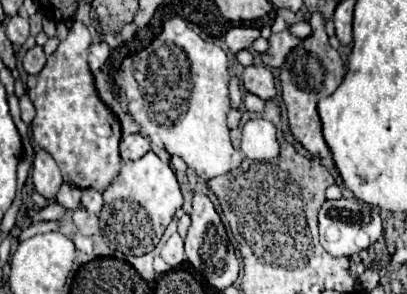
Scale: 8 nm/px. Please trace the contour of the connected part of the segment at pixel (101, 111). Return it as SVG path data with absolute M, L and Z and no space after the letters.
M74 21L68 37L60 41L58 49L48 57L44 71L40 71L36 89L28 93L36 109L30 127L32 141L52 155L66 183L80 189L92 187L104 191L120 169L120 121L96 93L94 77L86 61L92 41L88 27Z

